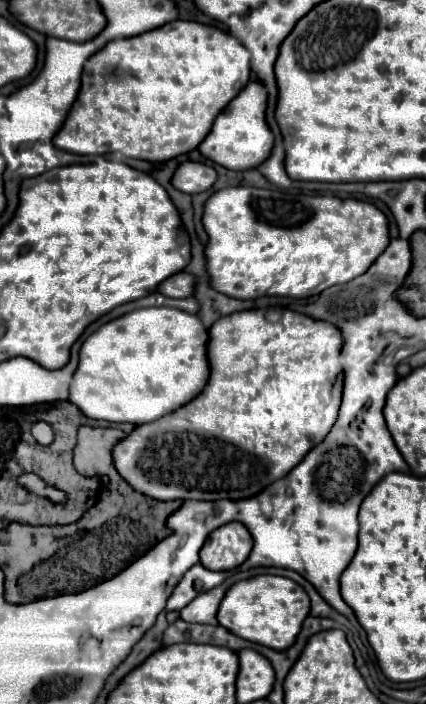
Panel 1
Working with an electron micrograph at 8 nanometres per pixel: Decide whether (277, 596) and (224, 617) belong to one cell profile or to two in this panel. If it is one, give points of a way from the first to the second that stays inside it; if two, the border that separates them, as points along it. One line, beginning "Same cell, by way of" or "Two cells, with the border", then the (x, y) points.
Same cell, by way of (240, 589)

